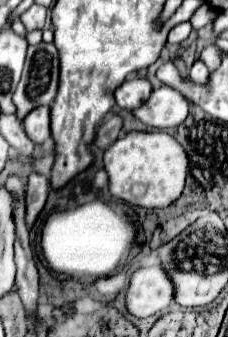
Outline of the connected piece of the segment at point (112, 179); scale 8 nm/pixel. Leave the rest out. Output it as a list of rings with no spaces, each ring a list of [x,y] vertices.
[[[127,132],[105,150],[103,162],[109,174],[109,192],[141,208],[167,208],[175,202],[183,192],[189,170],[185,148],[167,132]]]

